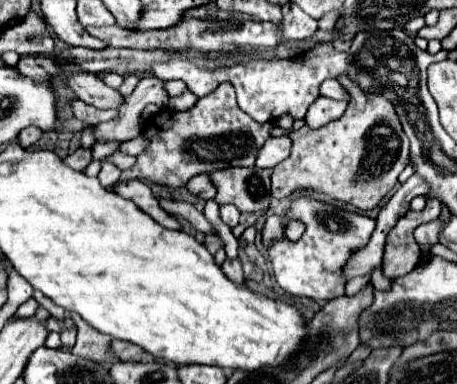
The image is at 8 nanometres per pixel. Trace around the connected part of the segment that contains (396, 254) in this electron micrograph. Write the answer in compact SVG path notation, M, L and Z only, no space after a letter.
M427 199L427 205L421 213L409 211L403 219L397 221L395 229L391 231L391 235L387 235L387 243L385 243L385 257L383 257L383 265L385 265L383 275L385 277L397 279L401 275L407 275L415 267L419 257L409 257L409 255L413 255L413 251L419 253L419 245L415 243L413 231L419 225L437 219L439 211L441 211L441 201Z

